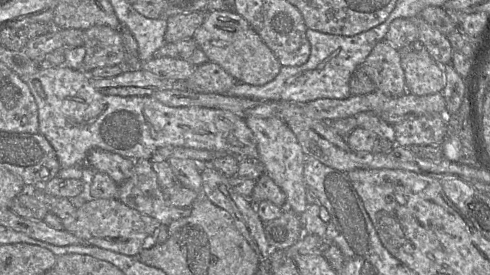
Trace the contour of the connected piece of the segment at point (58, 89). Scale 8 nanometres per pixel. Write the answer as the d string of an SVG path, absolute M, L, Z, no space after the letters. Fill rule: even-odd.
M84 45L64 48L65 66L41 67L29 76L20 76L28 85L38 107L39 133L46 137L54 148L62 168L86 162L88 153L101 148L122 155L131 160L150 159L161 147L184 147L200 150L219 151L237 158L258 158L257 145L246 122L227 110L189 106L167 106L152 96L112 96L104 95L91 84L91 77L82 70L86 54Z

